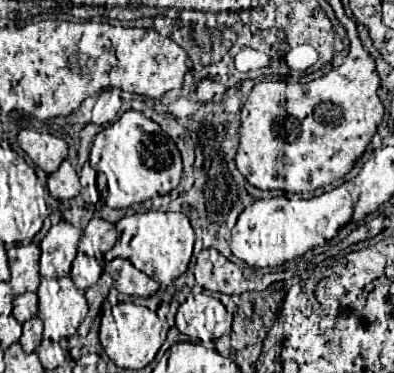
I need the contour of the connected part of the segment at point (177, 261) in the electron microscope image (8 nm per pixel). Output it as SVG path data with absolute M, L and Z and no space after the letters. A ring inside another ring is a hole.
M149 211L149 213L127 215L121 221L117 221L117 233L119 233L119 239L117 239L115 247L105 253L105 263L119 257L127 259L139 271L143 271L145 275L149 275L160 285L169 285L181 273L187 271L187 265L189 265L191 253L193 253L195 233L193 233L189 219L183 213Z

